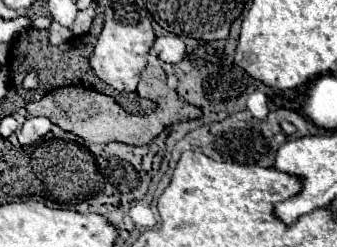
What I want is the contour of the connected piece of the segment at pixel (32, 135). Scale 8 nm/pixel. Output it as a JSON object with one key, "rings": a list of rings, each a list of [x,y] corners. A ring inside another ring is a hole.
{"rings":[[[31,117],[25,121],[20,131],[16,132],[22,146],[30,145],[49,133],[52,122],[46,117]]]}

